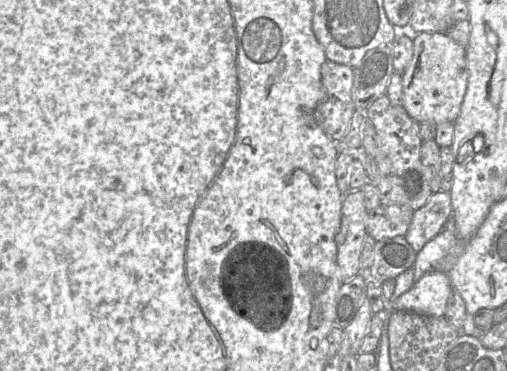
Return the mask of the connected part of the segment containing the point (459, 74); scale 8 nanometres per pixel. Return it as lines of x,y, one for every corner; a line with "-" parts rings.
445,32
418,33
413,40
413,57
401,74
404,109
418,123
430,122
436,125
444,122
454,123
457,119
468,86
468,67
466,48
453,41

